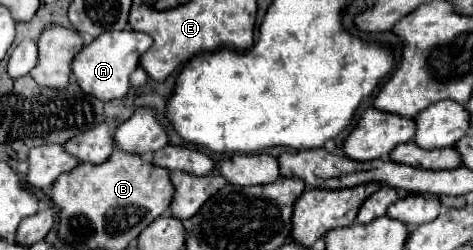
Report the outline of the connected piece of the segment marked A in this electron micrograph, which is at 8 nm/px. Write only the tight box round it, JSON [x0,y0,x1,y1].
[71,30,153,100]

